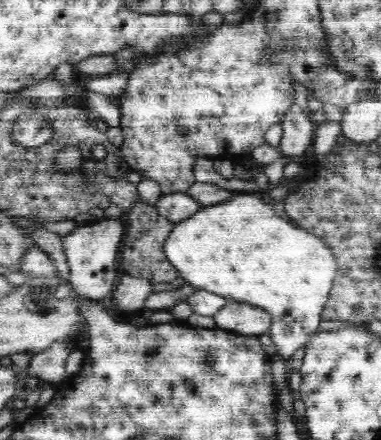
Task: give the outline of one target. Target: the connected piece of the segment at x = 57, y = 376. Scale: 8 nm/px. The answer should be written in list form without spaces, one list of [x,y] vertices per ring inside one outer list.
[[[66,343],[54,344],[44,351],[36,353],[32,356],[28,371],[32,376],[42,378],[51,386],[57,385],[67,378],[66,360],[72,354],[75,347],[67,346]]]

